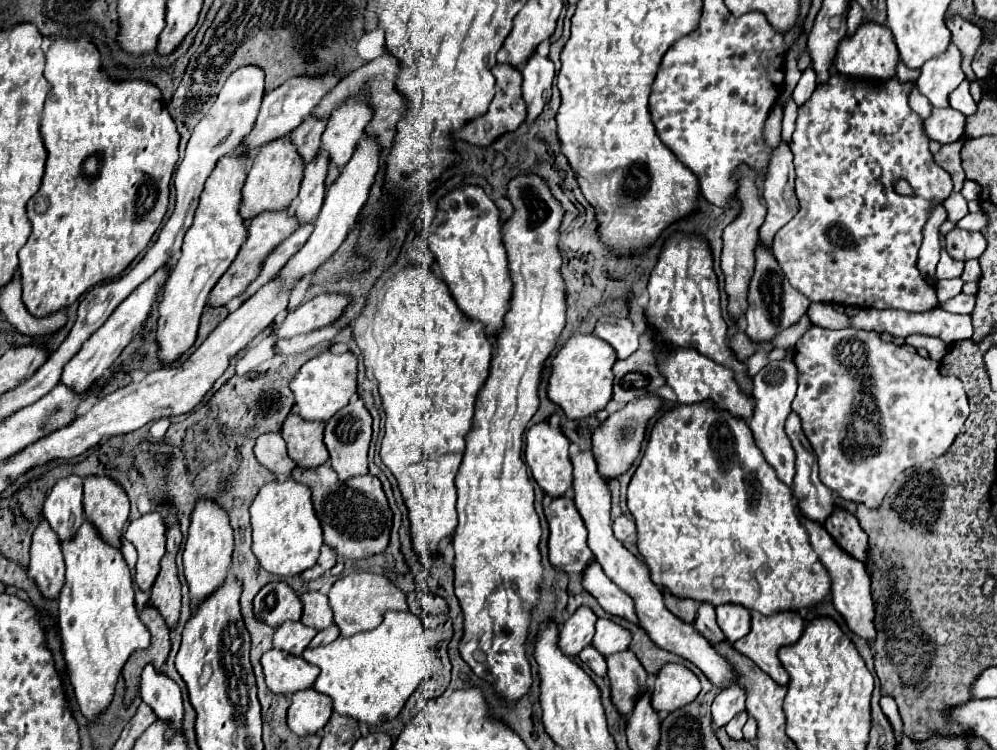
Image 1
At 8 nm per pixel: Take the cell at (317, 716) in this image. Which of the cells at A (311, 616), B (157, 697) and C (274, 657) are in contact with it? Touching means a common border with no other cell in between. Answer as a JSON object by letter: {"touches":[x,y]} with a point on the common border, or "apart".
{"A":"apart","B":"apart","C":{"touches":[301,690]}}

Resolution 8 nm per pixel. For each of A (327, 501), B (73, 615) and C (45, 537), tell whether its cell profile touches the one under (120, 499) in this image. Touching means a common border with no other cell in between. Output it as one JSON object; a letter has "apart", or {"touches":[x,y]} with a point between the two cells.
{"A":"apart","B":{"touches":[100,533]},"C":"apart"}

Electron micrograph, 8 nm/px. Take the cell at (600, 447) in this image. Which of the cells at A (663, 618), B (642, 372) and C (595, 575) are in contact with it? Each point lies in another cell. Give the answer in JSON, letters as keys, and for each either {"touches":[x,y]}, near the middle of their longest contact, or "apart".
{"A":{"touches":[597,466]},"B":{"touches":[640,397]},"C":"apart"}

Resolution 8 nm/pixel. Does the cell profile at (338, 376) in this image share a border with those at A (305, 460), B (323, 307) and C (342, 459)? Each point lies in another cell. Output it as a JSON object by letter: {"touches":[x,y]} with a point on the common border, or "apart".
{"A":{"touches":[311,420]},"B":"apart","C":{"touches":[339,410]}}

